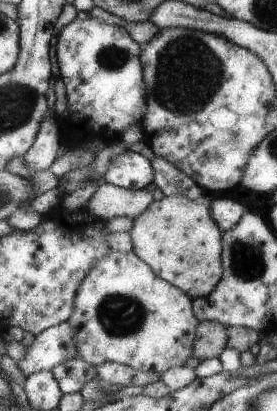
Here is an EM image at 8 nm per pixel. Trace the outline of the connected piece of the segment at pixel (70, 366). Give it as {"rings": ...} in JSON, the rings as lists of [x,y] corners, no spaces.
{"rings":[[[80,358],[70,359],[60,363],[60,365],[56,365],[53,374],[64,394],[82,392],[82,389],[84,389],[92,379],[99,377],[96,366]]]}

